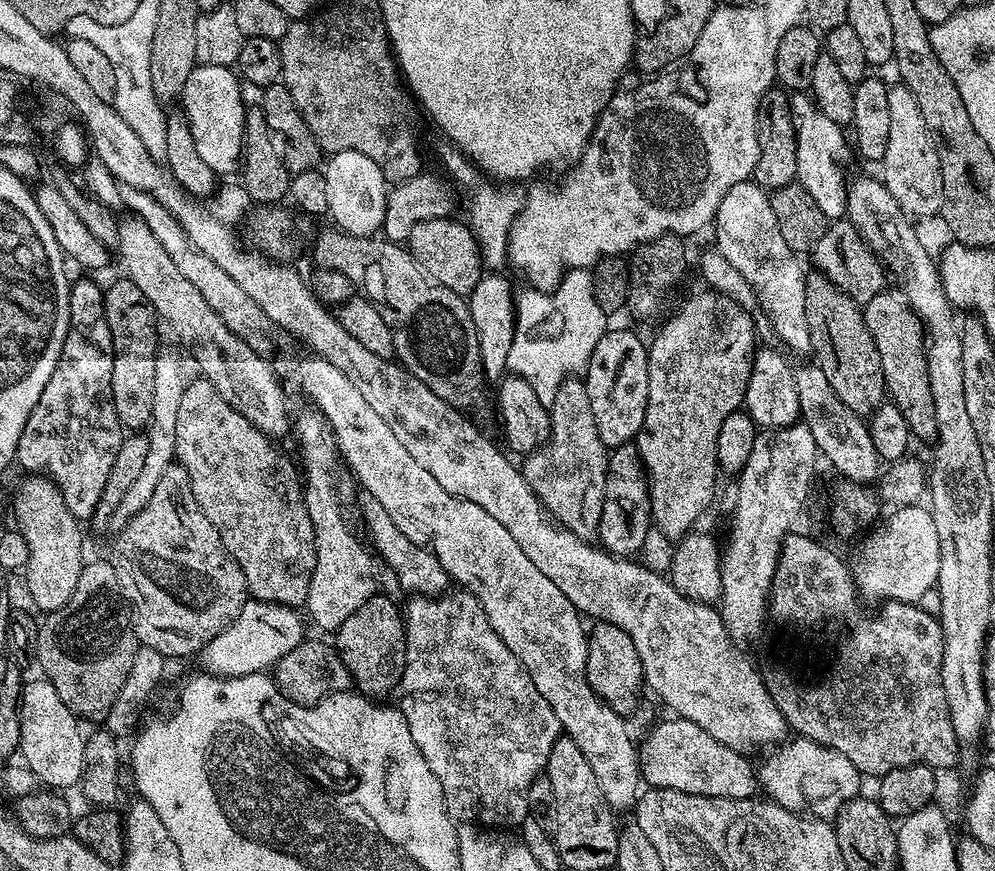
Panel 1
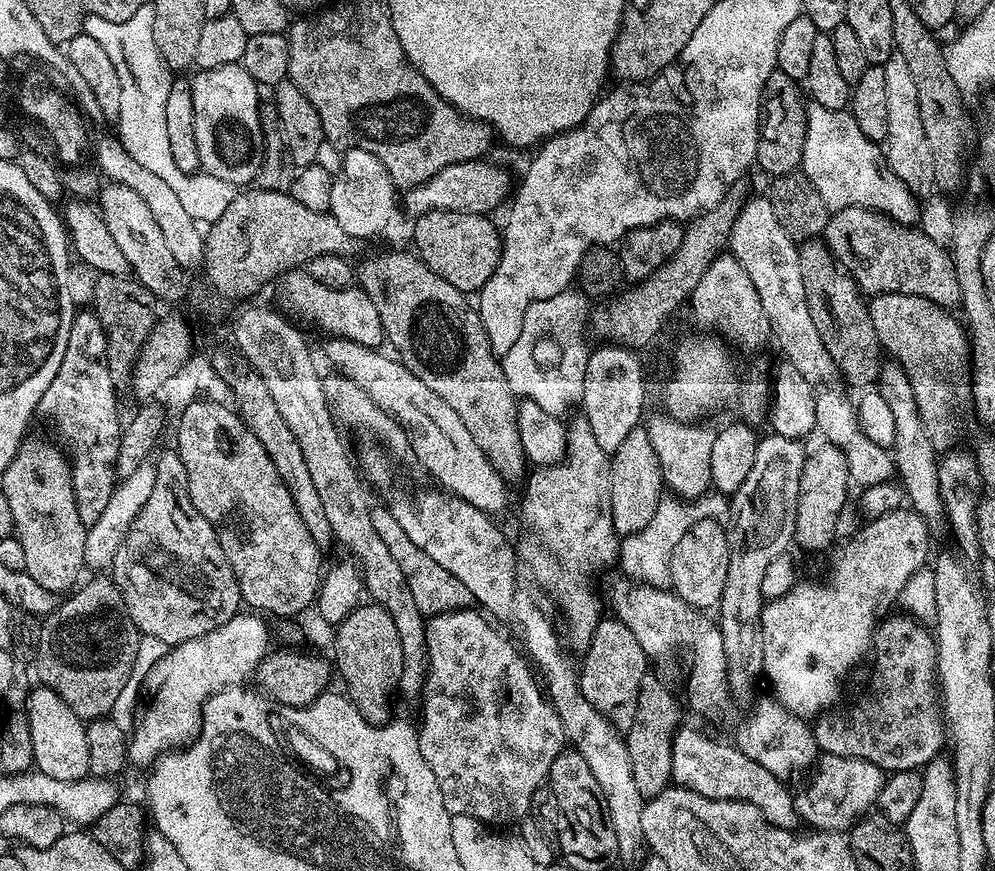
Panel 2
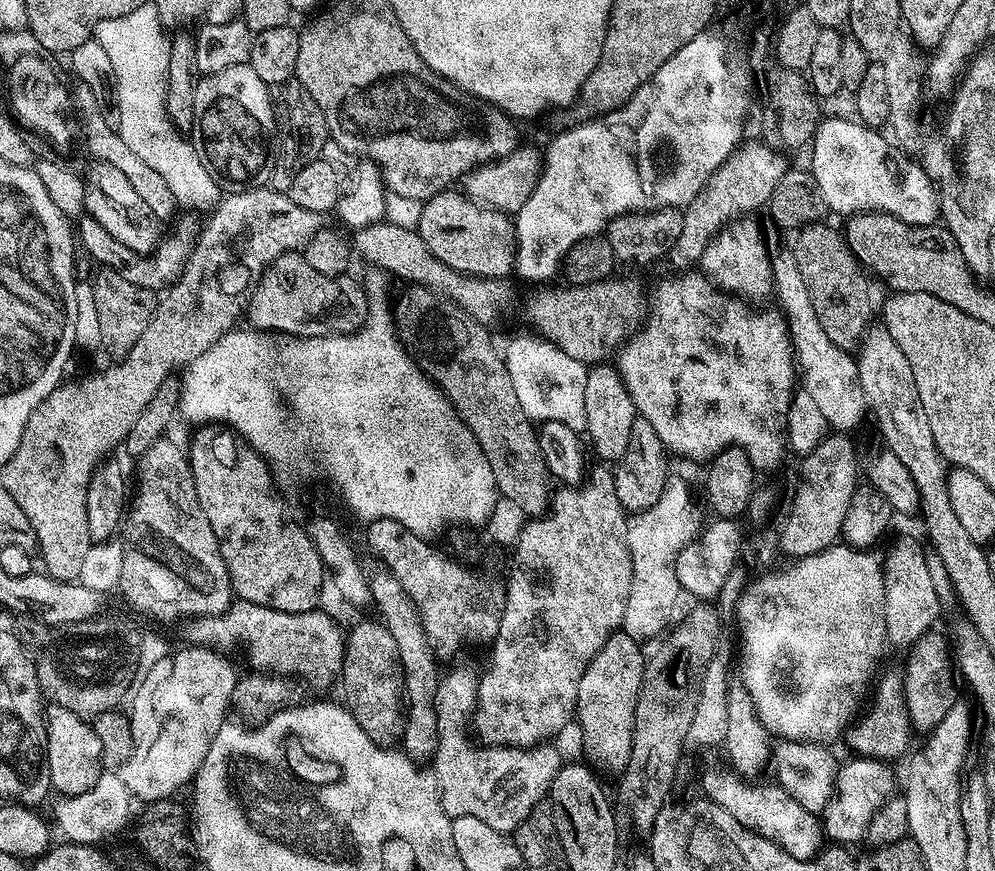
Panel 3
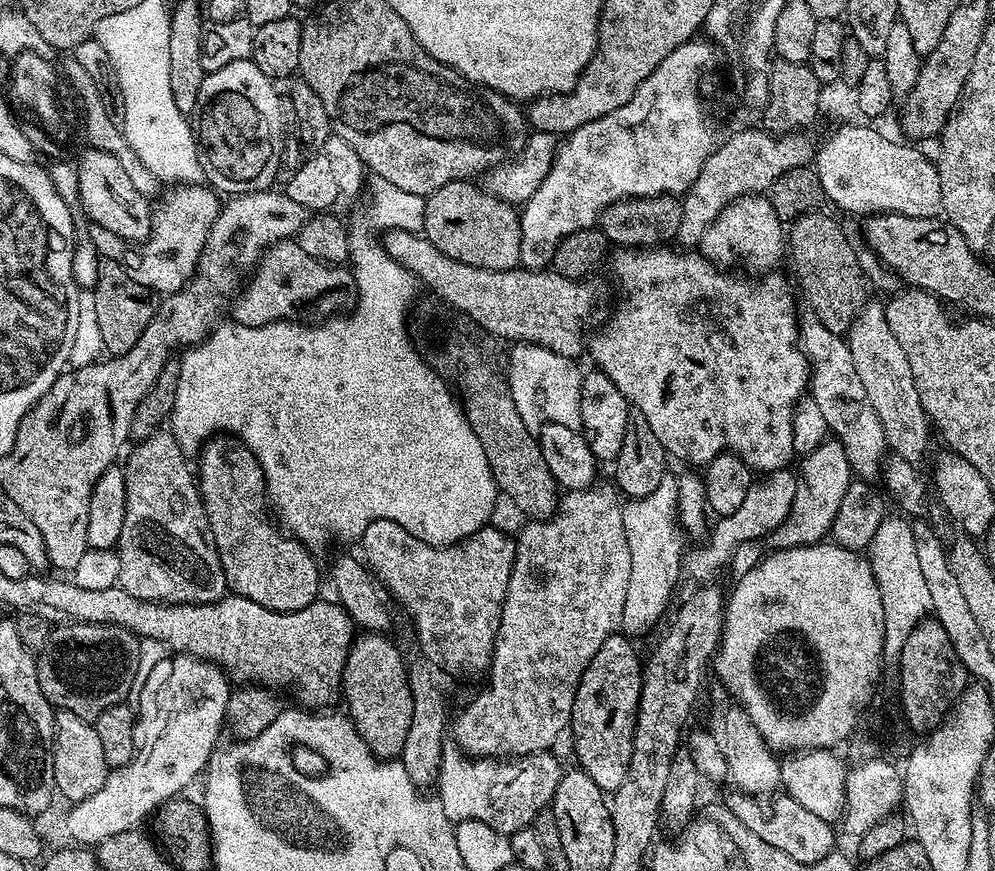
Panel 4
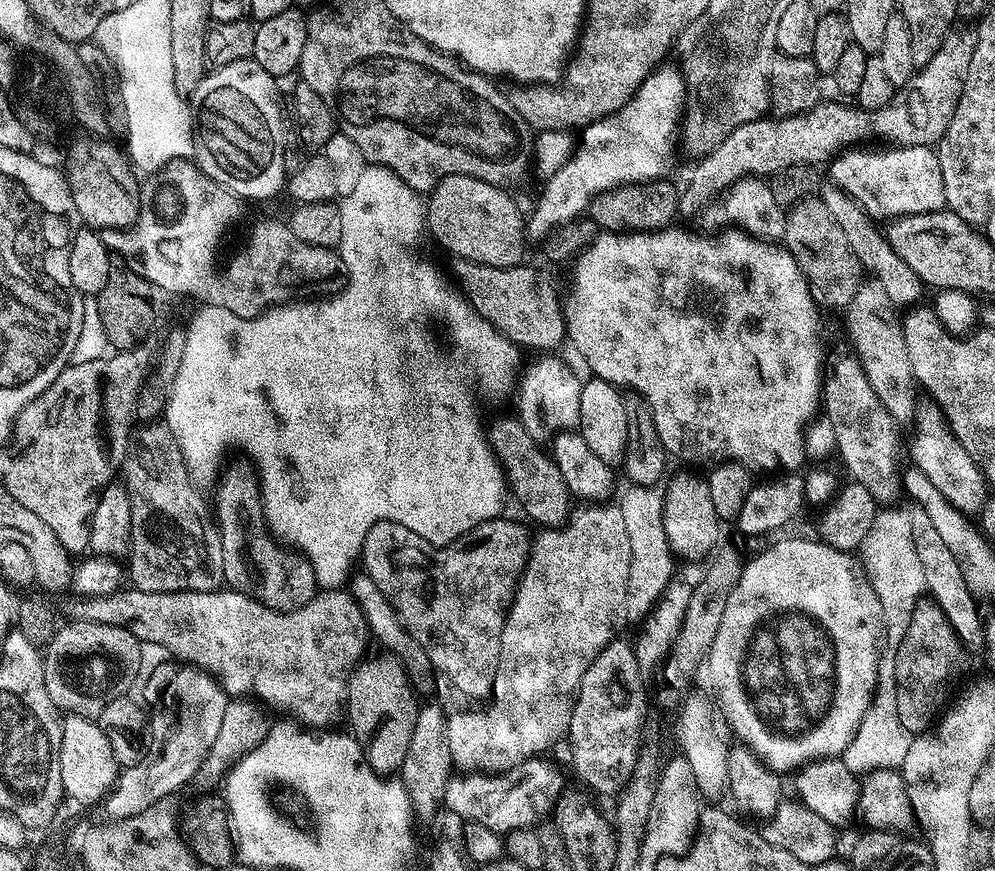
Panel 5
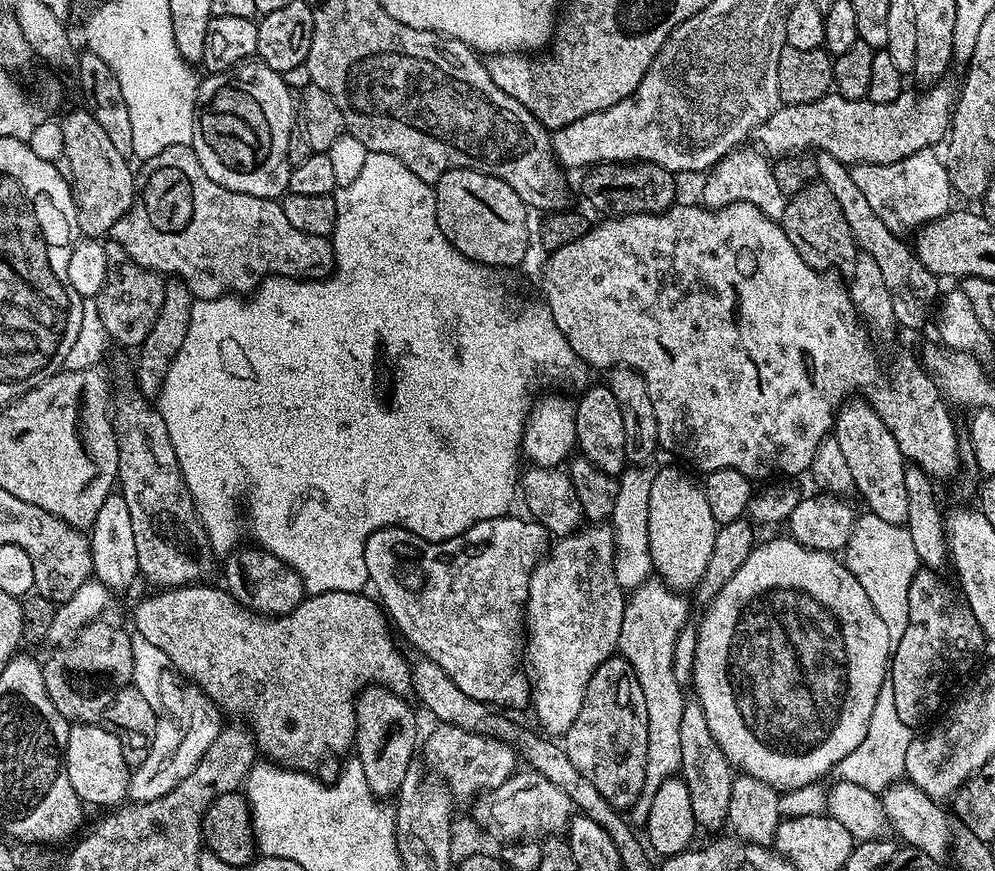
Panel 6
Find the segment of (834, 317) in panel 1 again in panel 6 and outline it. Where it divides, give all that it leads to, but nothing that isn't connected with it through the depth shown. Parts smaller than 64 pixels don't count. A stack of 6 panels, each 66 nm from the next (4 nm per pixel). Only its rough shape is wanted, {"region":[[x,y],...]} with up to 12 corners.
{"region":[[824,183],[787,197],[782,227],[806,266],[848,270],[856,240]]}

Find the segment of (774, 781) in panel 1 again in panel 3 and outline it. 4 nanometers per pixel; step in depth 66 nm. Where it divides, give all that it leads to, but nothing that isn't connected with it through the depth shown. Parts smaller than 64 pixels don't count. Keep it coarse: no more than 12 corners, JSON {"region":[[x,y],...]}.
{"region":[[852,758],[836,769],[822,813],[840,846],[864,840],[870,818],[893,795],[883,760]]}

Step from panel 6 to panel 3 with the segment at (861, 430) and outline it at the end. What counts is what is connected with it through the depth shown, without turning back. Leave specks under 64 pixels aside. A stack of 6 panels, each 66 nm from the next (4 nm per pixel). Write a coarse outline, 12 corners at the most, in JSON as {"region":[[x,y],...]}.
{"region":[[790,250],[770,259],[799,383],[829,429],[866,416],[857,361],[826,338]]}

